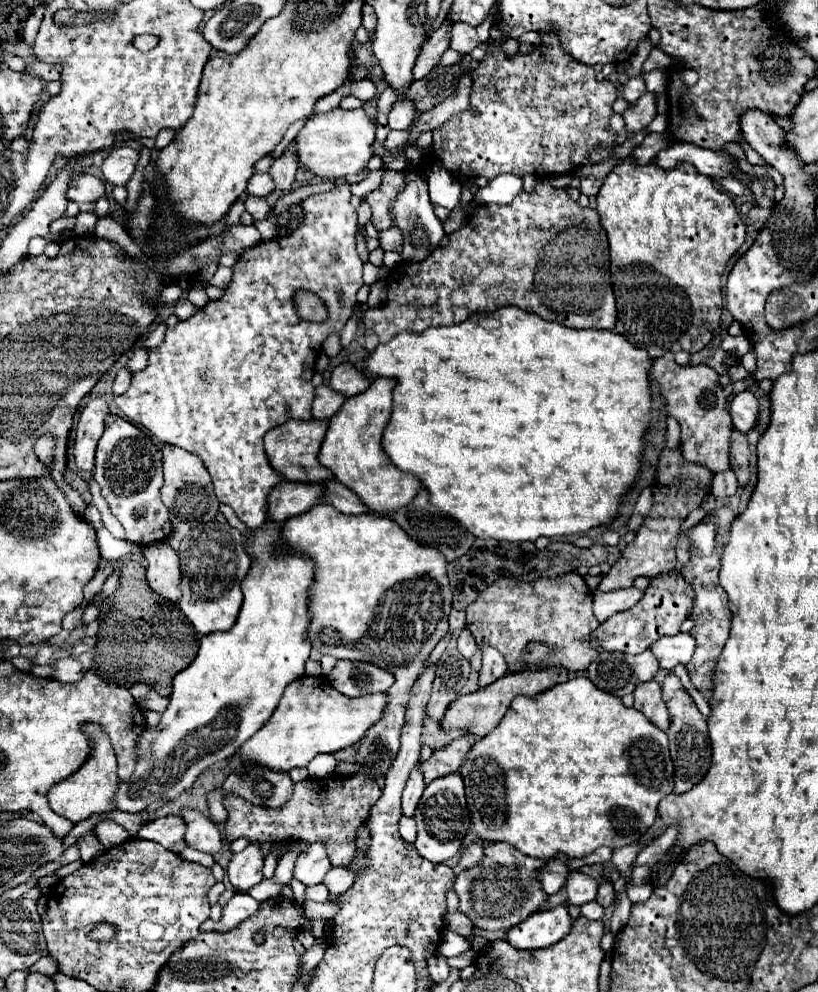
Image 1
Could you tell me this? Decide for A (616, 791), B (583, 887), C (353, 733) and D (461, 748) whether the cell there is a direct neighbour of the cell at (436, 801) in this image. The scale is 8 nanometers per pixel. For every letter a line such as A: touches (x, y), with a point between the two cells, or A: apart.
A: touches (465, 797)
B: apart
C: apart
D: touches (442, 776)

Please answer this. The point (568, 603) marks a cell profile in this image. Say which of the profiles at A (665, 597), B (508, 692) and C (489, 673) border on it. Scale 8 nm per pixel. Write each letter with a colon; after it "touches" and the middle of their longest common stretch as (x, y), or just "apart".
A: touches (589, 643)
B: touches (557, 666)
C: touches (501, 653)

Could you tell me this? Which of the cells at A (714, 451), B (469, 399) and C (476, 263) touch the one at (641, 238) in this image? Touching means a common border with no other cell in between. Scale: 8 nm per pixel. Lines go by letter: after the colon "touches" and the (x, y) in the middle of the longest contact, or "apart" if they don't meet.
A: touches (663, 354)
B: touches (633, 344)
C: touches (609, 266)

